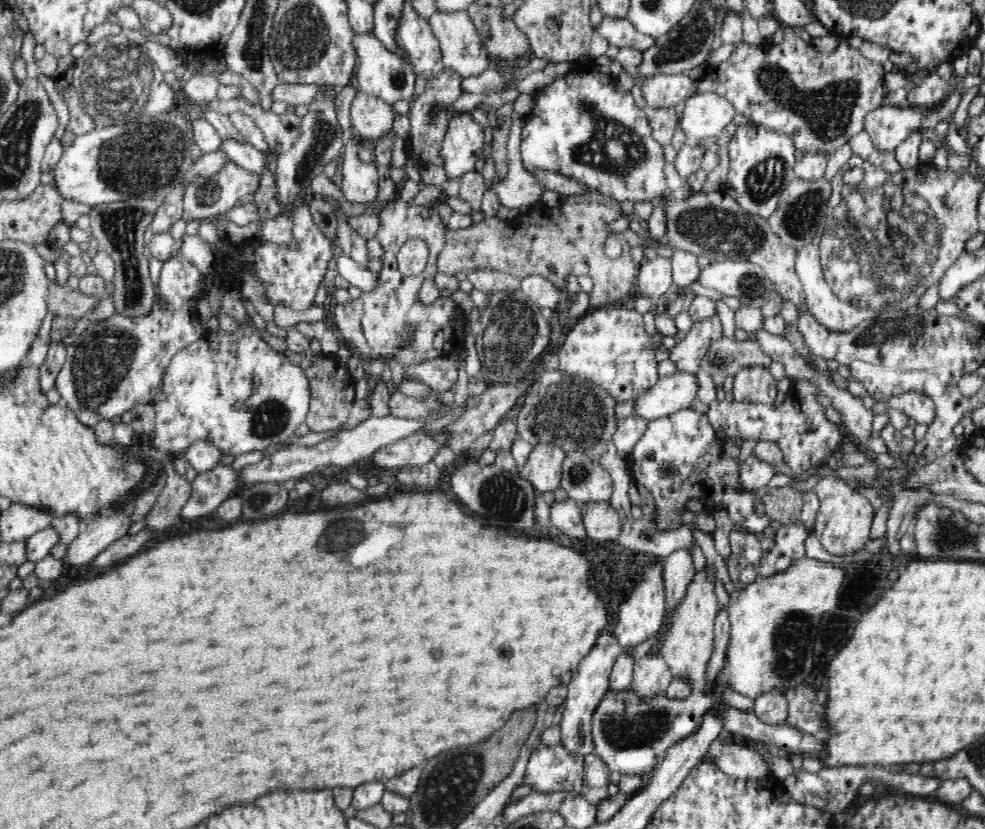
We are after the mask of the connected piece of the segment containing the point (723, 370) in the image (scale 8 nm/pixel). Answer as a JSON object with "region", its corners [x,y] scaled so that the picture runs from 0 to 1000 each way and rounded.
{"region":[[[733,405],[723,411],[721,422],[713,429],[711,445],[723,454],[726,468],[735,468],[735,461],[745,454],[745,449],[757,441],[774,441],[781,444],[785,437],[774,423],[768,410],[758,408],[749,411]]]}

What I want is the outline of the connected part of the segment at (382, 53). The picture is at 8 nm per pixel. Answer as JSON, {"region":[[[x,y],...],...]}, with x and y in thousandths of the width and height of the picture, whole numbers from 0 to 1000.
{"region":[[[359,41],[359,59],[363,66],[363,77],[359,90],[359,101],[362,109],[383,116],[396,127],[404,121],[418,121],[421,116],[422,88],[420,88],[420,81],[409,75],[399,63],[392,60],[380,41]]]}

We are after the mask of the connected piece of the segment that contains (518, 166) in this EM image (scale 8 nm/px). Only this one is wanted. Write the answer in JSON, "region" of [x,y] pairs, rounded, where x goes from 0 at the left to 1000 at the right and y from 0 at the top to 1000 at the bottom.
{"region":[[[529,144],[516,145],[520,148],[515,179],[514,215],[502,222],[502,232],[508,245],[514,251],[517,258],[530,248],[543,248],[543,245],[550,239],[552,227],[532,201],[528,188],[529,174]]]}

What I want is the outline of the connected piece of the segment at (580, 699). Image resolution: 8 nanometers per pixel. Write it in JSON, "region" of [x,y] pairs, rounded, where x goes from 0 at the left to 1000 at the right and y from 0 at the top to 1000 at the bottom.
{"region":[[[625,774],[622,778],[611,779],[607,777],[599,784],[599,789],[587,803],[587,811],[582,814],[581,823],[576,828],[576,844],[573,860],[570,864],[569,882],[570,896],[578,907],[596,911],[602,910],[604,897],[602,888],[602,867],[607,852],[618,835],[617,824],[624,796],[629,791],[631,780]]]}

